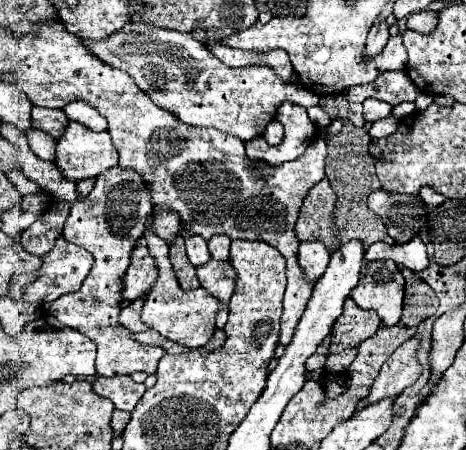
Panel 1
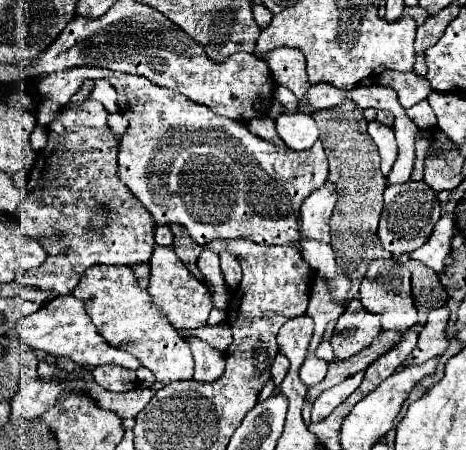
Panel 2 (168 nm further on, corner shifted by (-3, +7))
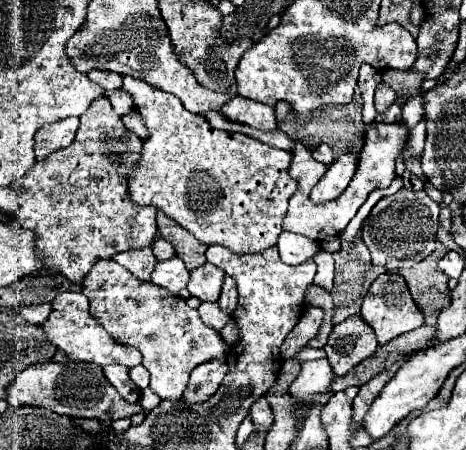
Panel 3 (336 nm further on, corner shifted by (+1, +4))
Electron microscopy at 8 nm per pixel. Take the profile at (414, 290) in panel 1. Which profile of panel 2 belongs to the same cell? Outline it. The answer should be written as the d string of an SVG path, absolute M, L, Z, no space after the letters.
M406 261L410 273L412 273L412 297L414 297L414 305L420 313L426 313L430 309L438 309L442 303L446 303L448 293L446 289L440 285L438 275L426 267L420 261Z

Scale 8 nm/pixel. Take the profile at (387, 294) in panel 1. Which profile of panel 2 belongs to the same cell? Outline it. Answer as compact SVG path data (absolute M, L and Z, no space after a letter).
M394 257L376 259L368 265L368 273L364 277L364 283L360 285L360 303L364 305L366 311L378 313L382 317L382 329L406 331L418 323L416 307L410 295L410 273Z

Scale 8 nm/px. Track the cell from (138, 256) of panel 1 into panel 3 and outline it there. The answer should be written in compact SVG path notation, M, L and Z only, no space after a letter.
M98 98L80 116L74 142L36 162L24 178L12 184L20 204L18 220L36 232L36 248L44 266L56 268L72 282L82 282L98 260L154 242L156 208L132 204L124 188L124 176L132 172L140 152L142 140L128 132L108 100Z

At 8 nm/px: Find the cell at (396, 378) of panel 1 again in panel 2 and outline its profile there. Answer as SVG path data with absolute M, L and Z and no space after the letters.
M436 309L436 311L428 313L428 321L426 321L424 329L420 331L418 345L402 363L404 367L420 365L420 363L424 363L432 357L438 357L446 351L446 347L448 347L448 339L444 335L446 321L448 321L448 309Z

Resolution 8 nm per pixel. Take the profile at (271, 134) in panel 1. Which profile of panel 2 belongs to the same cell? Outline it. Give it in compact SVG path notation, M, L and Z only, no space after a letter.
M282 113L282 117L276 117L274 123L276 123L276 131L278 131L280 139L290 149L310 149L314 145L314 141L318 139L316 121L310 115Z

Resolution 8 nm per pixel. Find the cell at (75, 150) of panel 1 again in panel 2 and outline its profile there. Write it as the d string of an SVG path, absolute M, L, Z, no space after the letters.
M114 113L114 115L110 115L110 117L108 117L108 127L112 129L112 133L120 135L120 133L124 133L124 131L126 131L128 121L126 121L120 113Z

